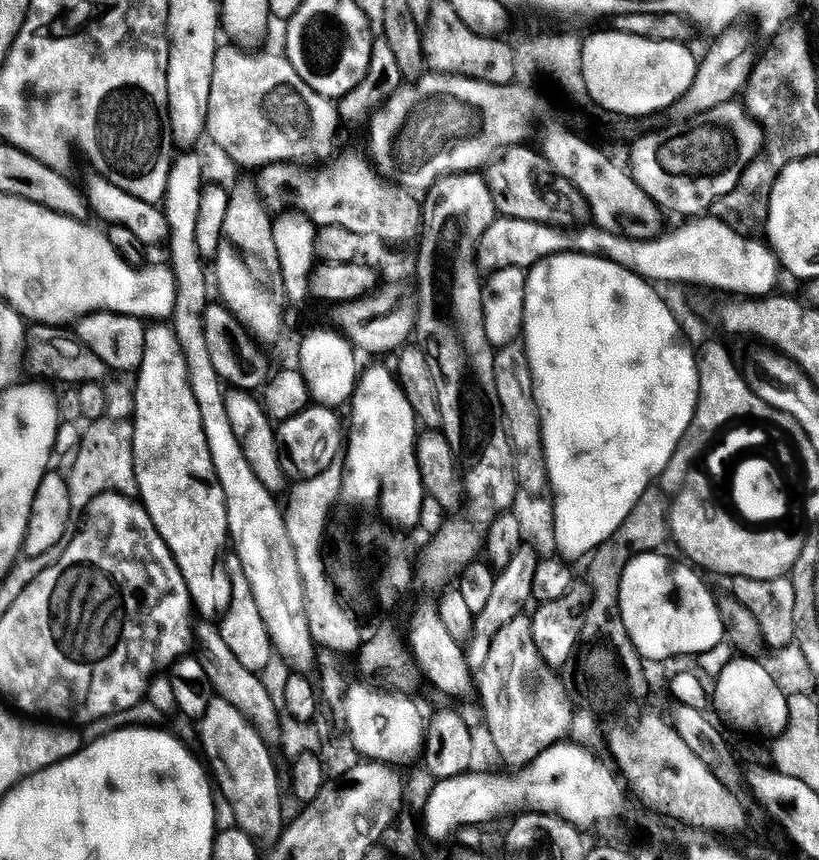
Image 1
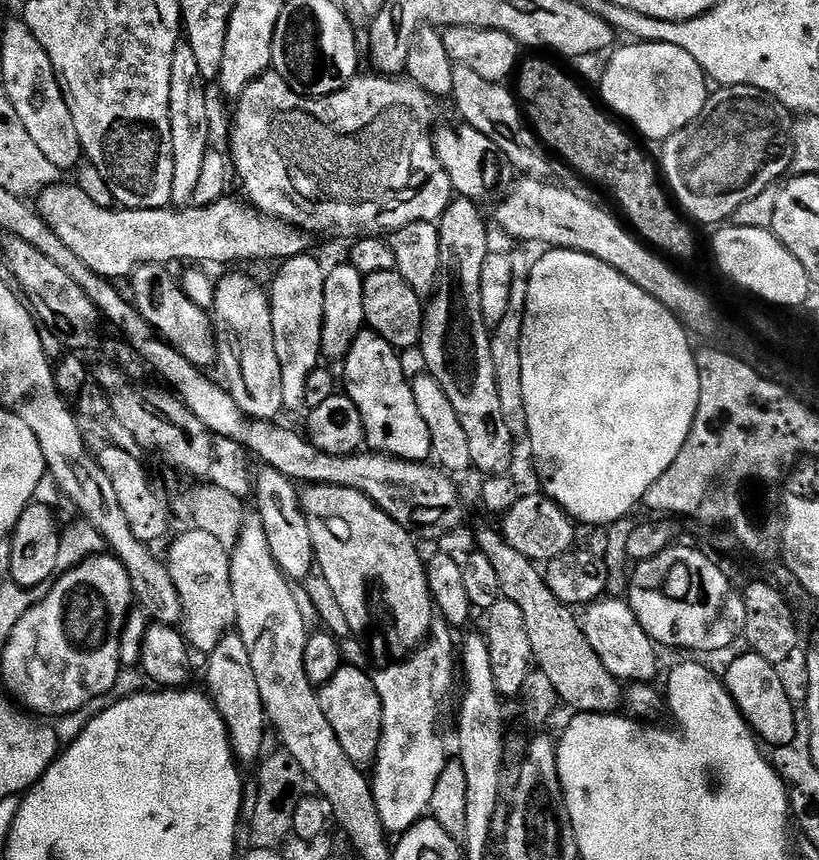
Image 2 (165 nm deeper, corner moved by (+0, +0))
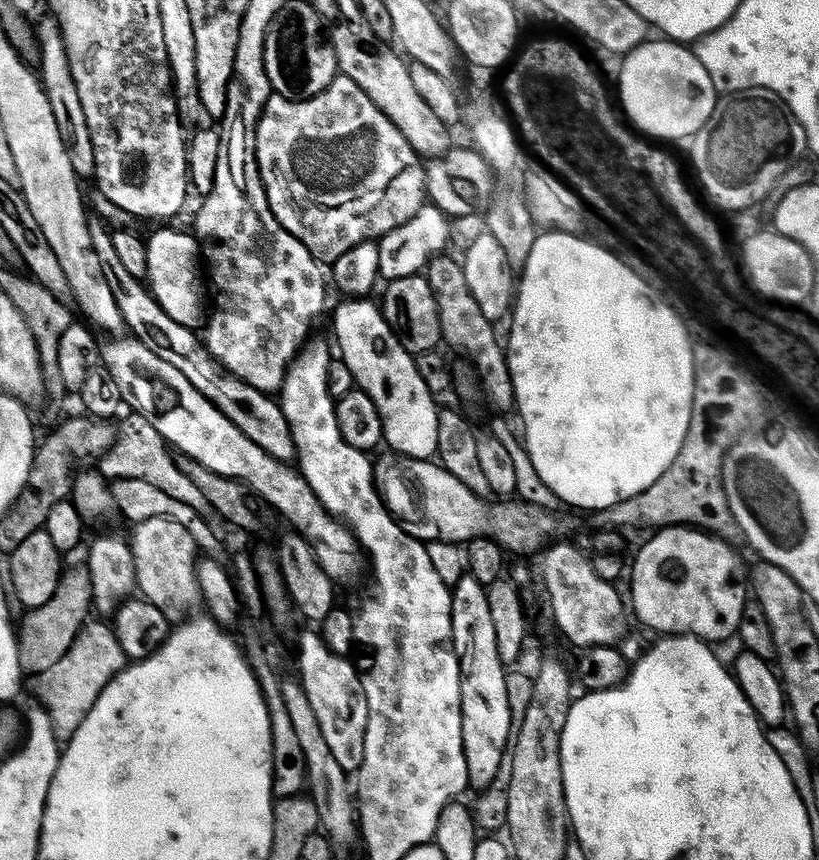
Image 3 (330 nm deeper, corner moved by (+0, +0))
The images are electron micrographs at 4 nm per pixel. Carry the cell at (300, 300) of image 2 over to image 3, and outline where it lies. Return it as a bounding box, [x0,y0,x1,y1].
[282,340,404,560]

